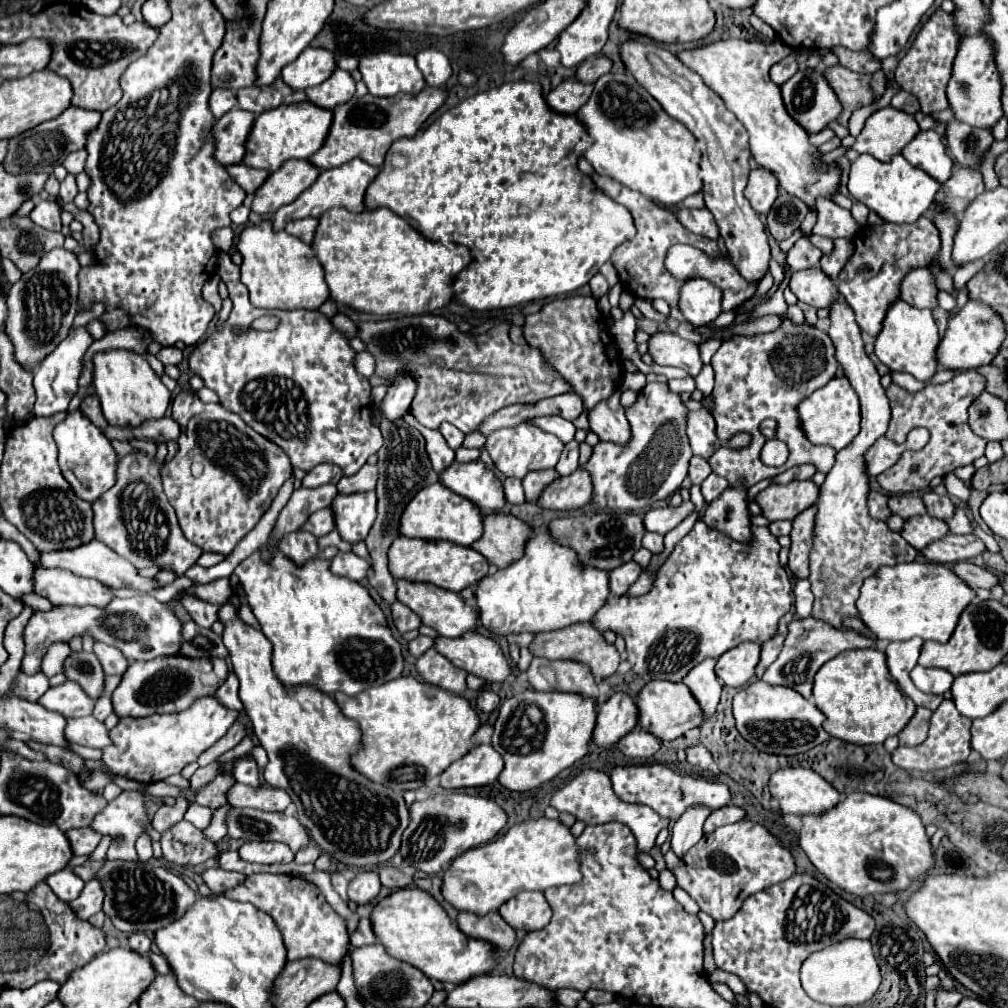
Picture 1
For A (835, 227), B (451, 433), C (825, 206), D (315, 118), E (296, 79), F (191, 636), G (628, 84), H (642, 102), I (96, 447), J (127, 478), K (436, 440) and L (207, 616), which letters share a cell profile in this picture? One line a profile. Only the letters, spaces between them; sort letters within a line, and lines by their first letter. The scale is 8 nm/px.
A C
B
D
E
F
G H
I
J
K
L

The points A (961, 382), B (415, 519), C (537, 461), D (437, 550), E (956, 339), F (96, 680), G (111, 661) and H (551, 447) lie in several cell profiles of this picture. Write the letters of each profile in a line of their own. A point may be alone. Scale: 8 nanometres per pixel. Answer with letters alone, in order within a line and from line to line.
A
B
C H
D
E
F
G

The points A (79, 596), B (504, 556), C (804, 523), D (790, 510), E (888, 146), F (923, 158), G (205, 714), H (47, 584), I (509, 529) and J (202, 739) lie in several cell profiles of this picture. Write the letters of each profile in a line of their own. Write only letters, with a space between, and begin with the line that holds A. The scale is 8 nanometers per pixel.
A H
B I
C
D
E
F
G J

